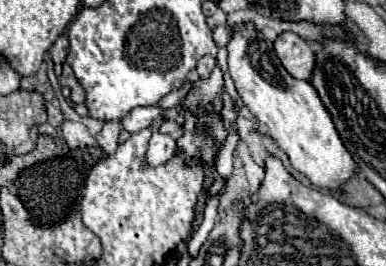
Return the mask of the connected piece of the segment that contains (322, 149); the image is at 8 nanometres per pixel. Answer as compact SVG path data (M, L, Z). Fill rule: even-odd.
M239 31L233 33L231 41L227 43L227 51L229 75L235 81L235 89L253 117L267 125L269 135L287 153L291 165L299 173L309 177L317 187L337 189L343 181L355 175L351 153L347 153L345 145L335 133L331 115L327 109L323 109L313 85L309 81L291 77L271 47L273 45L265 35L263 39L245 39Z

